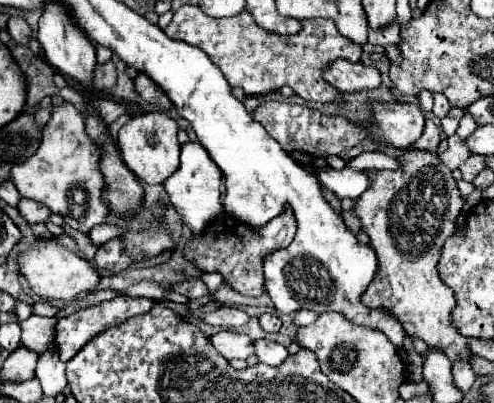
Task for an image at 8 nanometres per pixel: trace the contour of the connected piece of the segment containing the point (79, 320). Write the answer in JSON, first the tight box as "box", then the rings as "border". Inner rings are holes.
{"box":[55,297,153,361],"border":[[[115,297],[111,301],[103,301],[99,305],[93,305],[89,309],[83,309],[83,311],[77,311],[73,315],[67,315],[63,319],[57,321],[57,337],[55,337],[55,343],[59,345],[59,357],[61,361],[69,361],[73,359],[93,337],[97,337],[99,333],[103,333],[105,329],[111,329],[111,327],[117,327],[121,325],[123,321],[127,321],[129,317],[135,317],[135,315],[145,315],[149,309],[153,307],[153,301],[151,299],[145,299],[145,297],[139,297],[139,299],[131,299],[131,297]]]}

